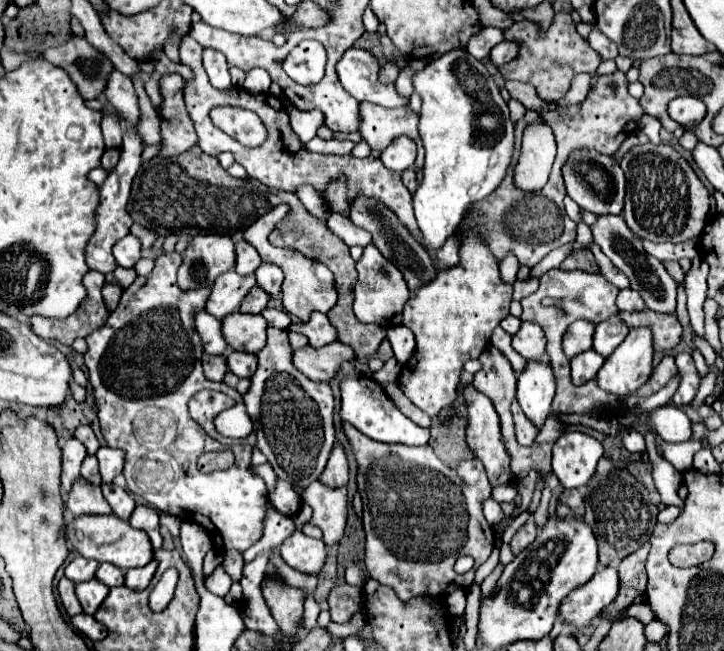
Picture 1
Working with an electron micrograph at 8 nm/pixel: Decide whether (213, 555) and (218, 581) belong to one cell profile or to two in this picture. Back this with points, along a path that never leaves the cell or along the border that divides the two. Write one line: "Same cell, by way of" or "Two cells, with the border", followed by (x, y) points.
Two cells, with the border (205, 580), (206, 577), (208, 577), (208, 575), (210, 575), (210, 573), (212, 573), (214, 569), (216, 569), (216, 567), (223, 565)

